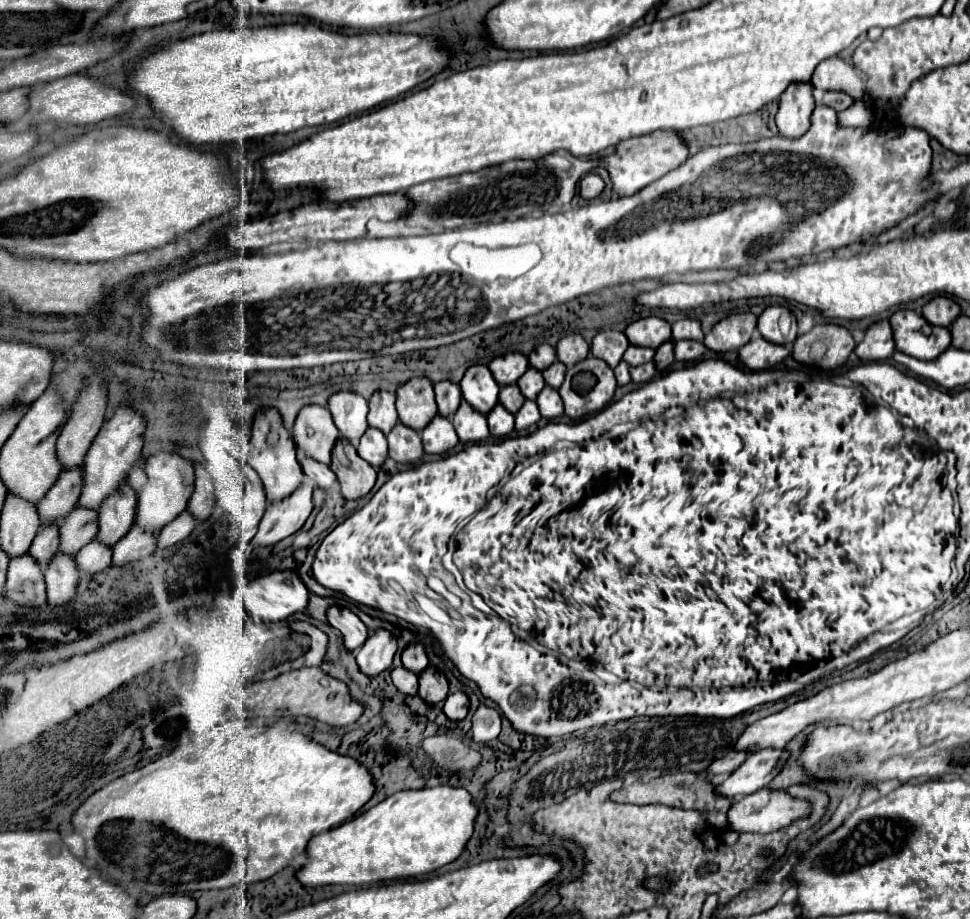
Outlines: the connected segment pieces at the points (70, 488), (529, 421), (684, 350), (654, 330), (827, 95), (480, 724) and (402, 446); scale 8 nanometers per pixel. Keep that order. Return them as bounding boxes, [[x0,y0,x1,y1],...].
[[36,470,82,524],[516,400,540,430],[674,340,704,362],[626,316,672,350],[822,92,852,110],[472,704,500,744],[388,424,424,464]]

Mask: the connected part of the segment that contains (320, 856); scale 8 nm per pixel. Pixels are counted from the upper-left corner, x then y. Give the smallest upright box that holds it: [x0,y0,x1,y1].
[296,786,476,888]

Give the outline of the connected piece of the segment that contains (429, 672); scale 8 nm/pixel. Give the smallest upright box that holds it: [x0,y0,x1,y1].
[418,668,448,706]

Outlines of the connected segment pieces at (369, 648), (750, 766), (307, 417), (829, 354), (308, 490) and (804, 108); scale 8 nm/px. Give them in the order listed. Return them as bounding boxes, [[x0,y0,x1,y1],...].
[[356,630,396,678],[716,750,782,798],[292,406,340,464],[792,324,856,370],[252,480,314,546],[776,84,814,138]]

